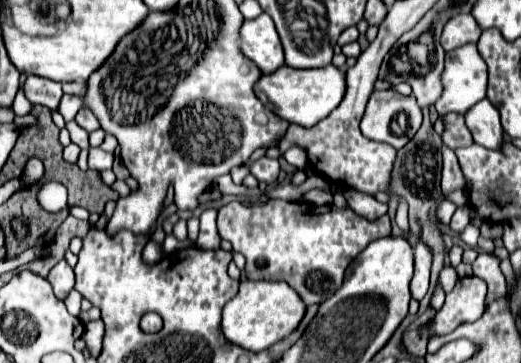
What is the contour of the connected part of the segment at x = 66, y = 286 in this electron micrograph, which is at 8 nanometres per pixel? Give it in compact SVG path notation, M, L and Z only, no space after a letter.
M65 258L59 261L59 264L55 264L47 276L49 284L53 286L53 292L59 300L65 298L65 290L71 290L73 288L73 268L69 266Z

